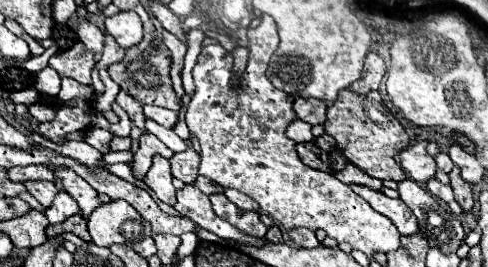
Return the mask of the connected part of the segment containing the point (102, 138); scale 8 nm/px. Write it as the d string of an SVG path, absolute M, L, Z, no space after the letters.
M89 128L89 130L85 132L85 142L91 144L93 148L97 148L101 154L109 152L109 142L111 142L111 138L113 138L113 134L107 132L107 130L103 130L103 128Z

